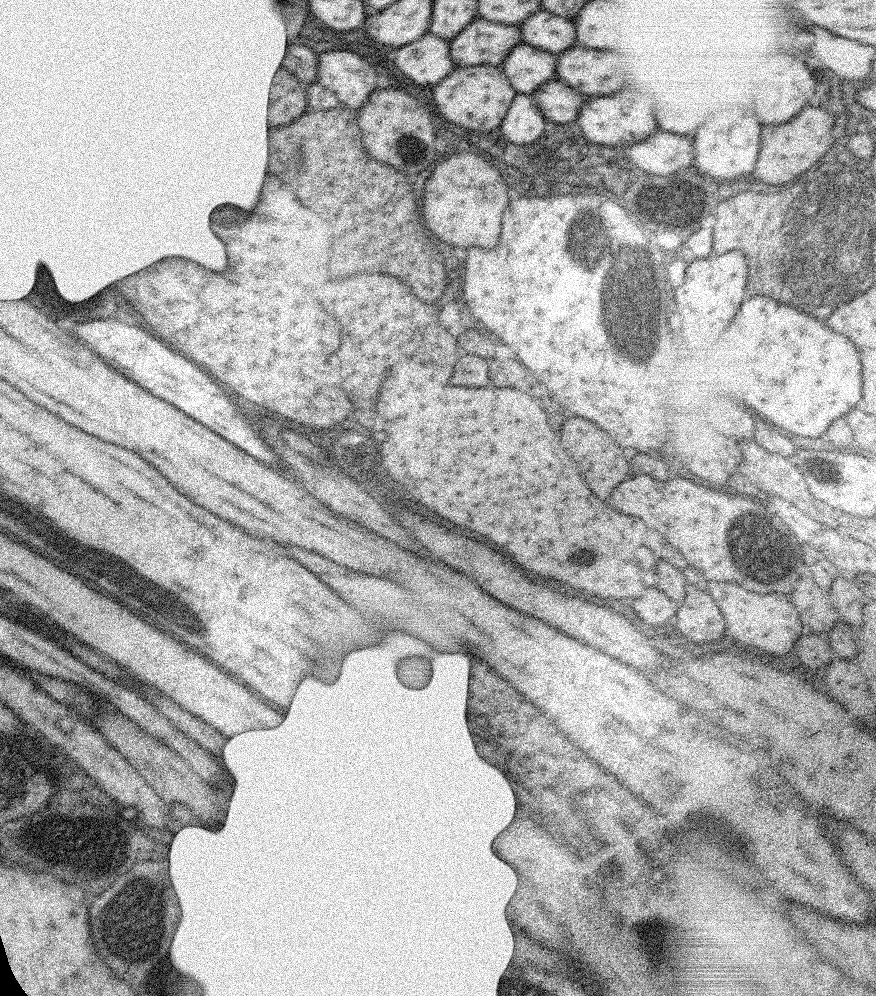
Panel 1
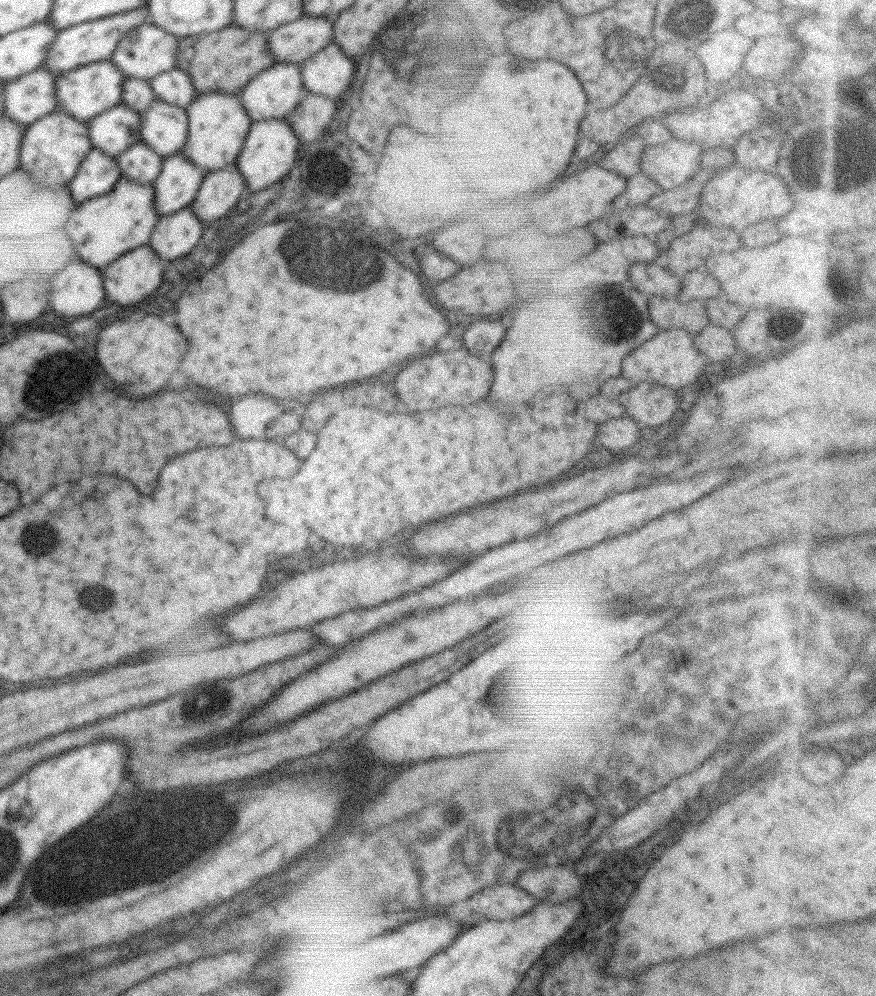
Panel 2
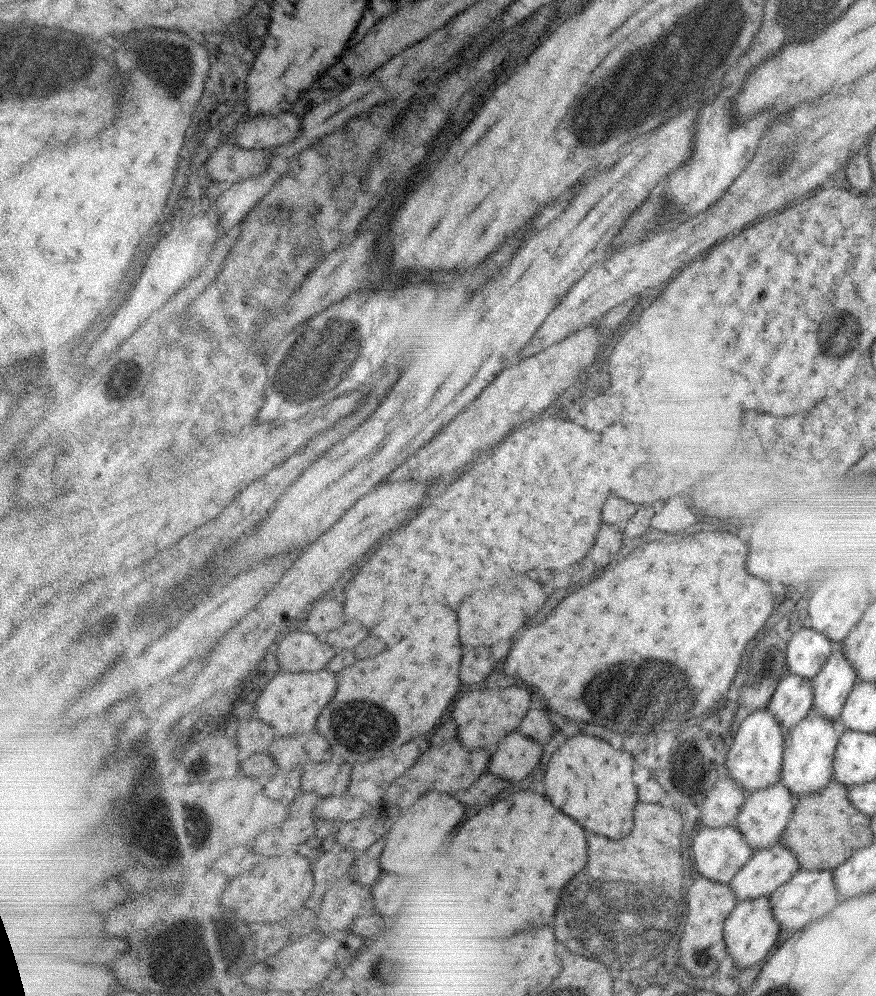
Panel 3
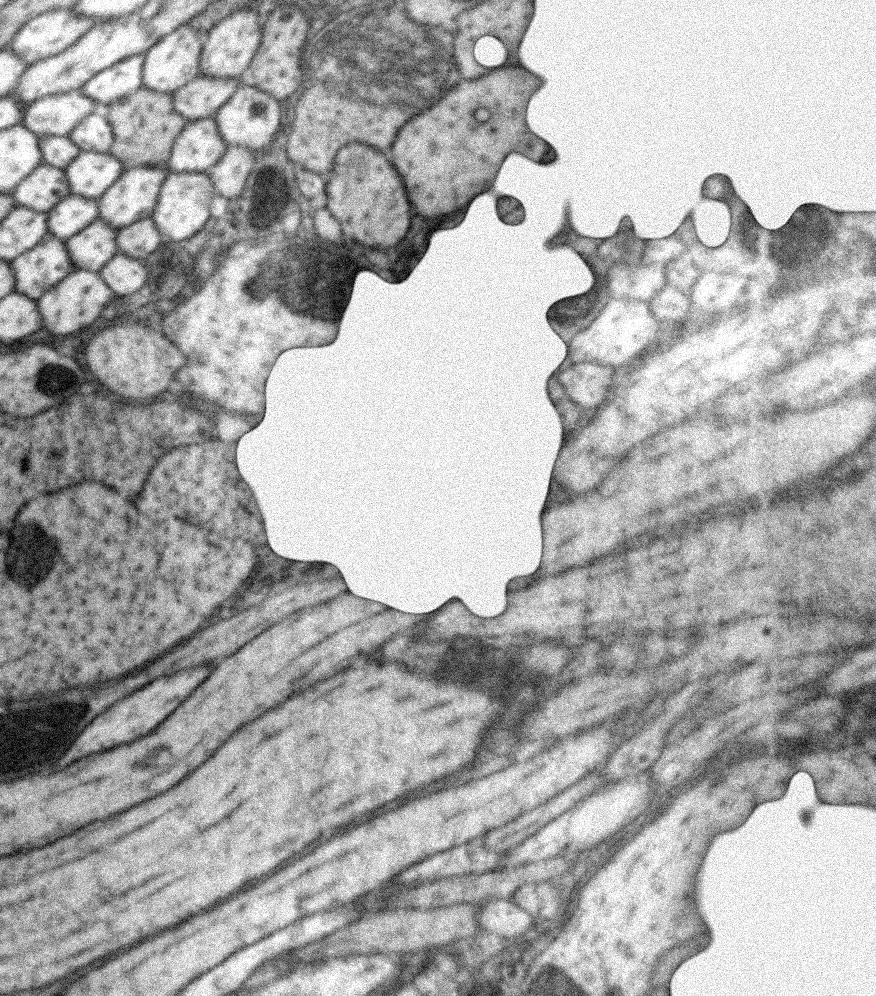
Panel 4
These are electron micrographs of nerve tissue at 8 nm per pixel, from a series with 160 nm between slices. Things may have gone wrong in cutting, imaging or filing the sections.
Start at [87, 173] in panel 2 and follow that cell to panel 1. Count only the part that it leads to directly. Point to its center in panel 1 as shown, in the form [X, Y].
[515, 0]

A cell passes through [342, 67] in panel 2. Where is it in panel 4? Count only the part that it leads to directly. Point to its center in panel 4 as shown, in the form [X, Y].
[249, 118]

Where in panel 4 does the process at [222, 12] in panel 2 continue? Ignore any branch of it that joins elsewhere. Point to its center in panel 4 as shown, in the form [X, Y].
[117, 84]

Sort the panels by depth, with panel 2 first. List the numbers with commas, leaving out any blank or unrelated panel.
2, 3, 4, 1

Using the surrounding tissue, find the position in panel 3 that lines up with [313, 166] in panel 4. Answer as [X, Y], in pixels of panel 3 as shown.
[651, 805]

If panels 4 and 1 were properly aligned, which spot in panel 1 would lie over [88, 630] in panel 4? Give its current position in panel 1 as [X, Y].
[188, 275]

